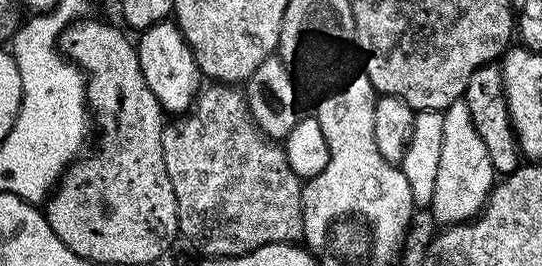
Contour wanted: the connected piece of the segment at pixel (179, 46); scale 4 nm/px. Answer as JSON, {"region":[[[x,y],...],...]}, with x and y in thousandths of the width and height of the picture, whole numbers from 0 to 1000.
{"region":[[[319,71],[299,75],[288,98],[271,105],[268,120],[253,139],[251,177],[258,218],[258,263],[266,263],[266,308],[273,308],[273,338],[280,338],[280,353],[288,353],[301,425],[341,429],[349,421],[358,398],[360,361],[375,327],[376,289],[365,267],[365,241],[358,229],[358,195],[347,173],[339,128],[328,109]]]}

